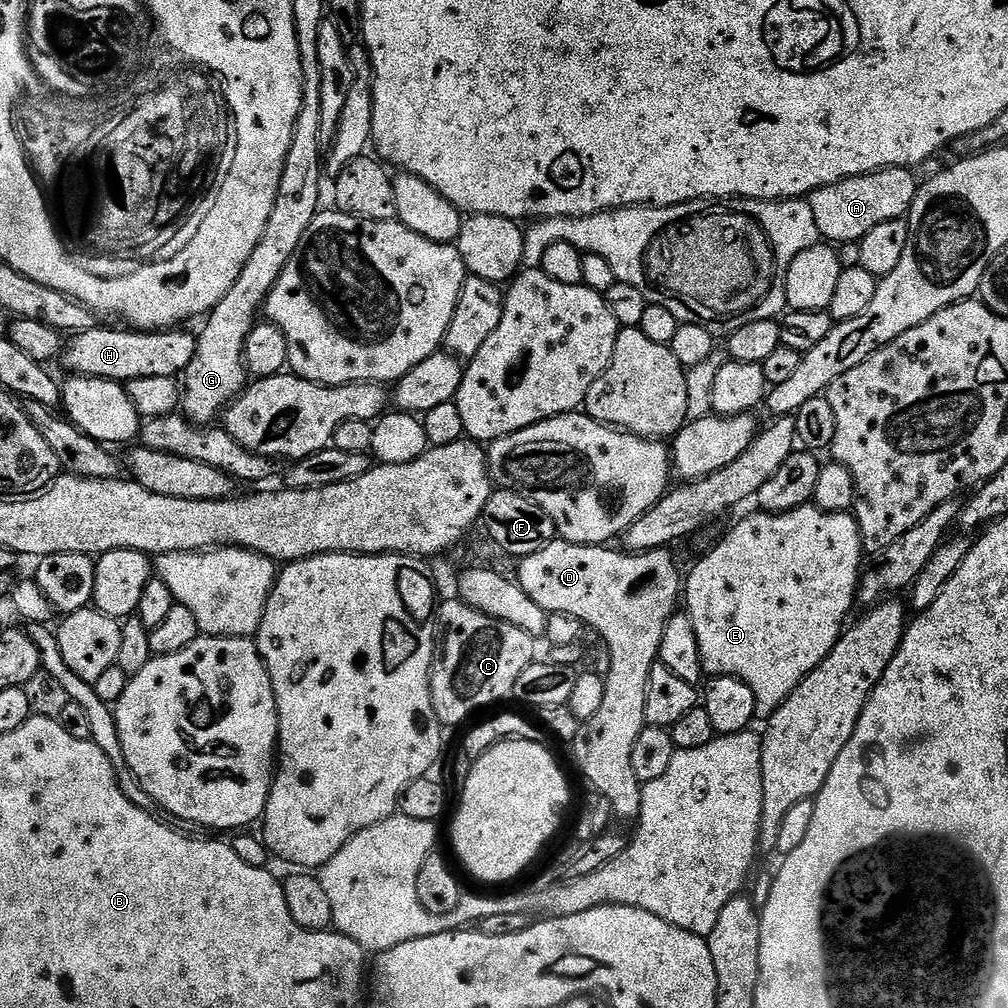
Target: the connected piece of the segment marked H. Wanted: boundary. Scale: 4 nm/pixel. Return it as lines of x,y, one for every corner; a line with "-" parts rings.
97,326
85,332
75,333
72,340
63,345
62,361
69,373
93,376
103,380
127,382
138,378
179,377
194,358
196,336
184,330
125,330

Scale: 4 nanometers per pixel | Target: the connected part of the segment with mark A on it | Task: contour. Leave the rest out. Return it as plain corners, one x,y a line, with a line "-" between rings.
884,168
880,172
846,178
842,182
814,190
807,201
810,210
814,210
814,222
818,222
821,237
836,246
855,244
866,234
870,234
874,226
905,219
911,212
916,197
916,174
906,168

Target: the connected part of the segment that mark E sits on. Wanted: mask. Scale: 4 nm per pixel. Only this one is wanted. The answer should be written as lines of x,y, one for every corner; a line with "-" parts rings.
811,503
802,505
783,514
755,514
740,520
696,565
692,573
687,573
686,583
682,588
682,596
688,605
686,611
694,622
694,634
698,634
698,650
702,658
702,666
709,677
737,676
750,690
754,690
756,710
761,717
767,718
776,711
786,698
799,684
818,667
824,659
834,650
834,646
840,640
846,625
849,623
848,615
852,612
852,604
857,603
856,587
860,584
862,563
860,559
866,556
864,543
860,537
860,527
852,512
824,512
821,508

